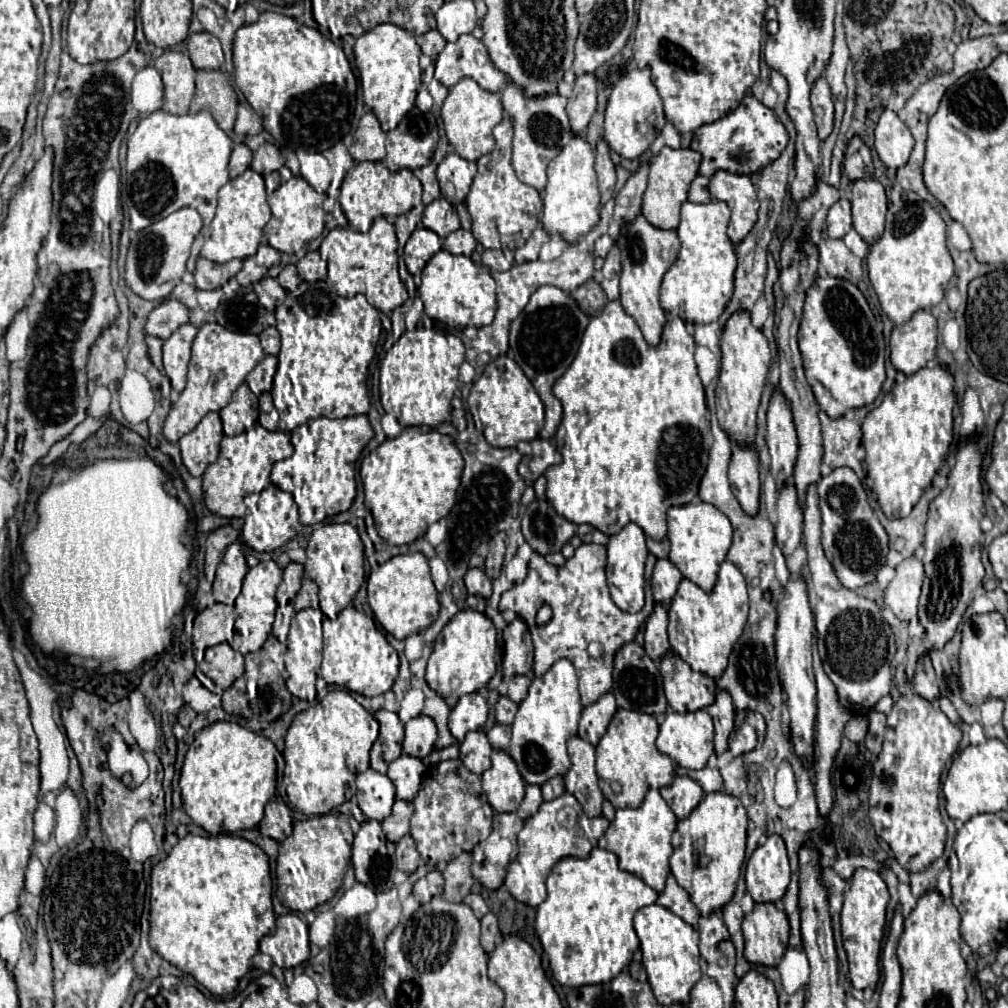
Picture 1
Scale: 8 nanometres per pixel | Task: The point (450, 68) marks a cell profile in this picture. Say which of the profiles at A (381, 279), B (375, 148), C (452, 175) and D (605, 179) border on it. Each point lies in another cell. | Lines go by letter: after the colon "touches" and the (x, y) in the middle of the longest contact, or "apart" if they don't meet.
A: apart
B: apart
C: apart
D: apart

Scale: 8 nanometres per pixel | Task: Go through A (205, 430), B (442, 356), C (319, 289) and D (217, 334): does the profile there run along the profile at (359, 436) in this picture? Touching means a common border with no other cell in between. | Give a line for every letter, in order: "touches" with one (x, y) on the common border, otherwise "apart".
A: apart
B: apart
C: touches (328, 417)
D: apart

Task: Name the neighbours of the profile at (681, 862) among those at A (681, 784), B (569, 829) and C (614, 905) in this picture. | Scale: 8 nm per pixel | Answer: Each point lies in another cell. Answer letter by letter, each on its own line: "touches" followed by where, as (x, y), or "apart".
A: touches (693, 809)
B: apart
C: apart

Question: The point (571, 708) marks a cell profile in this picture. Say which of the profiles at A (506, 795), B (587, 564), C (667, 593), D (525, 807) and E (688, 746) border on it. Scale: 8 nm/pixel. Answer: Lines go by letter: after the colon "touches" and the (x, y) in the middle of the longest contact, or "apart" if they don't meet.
A: touches (517, 766)
B: touches (574, 669)
C: apart
D: touches (534, 784)
E: apart

